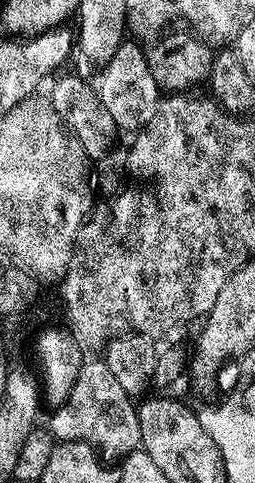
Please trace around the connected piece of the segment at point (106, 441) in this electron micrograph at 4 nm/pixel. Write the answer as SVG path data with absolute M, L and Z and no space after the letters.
M102 361L83 362L65 403L53 408L52 414L48 431L58 443L86 443L106 461L125 459L139 450L142 442L135 404Z

